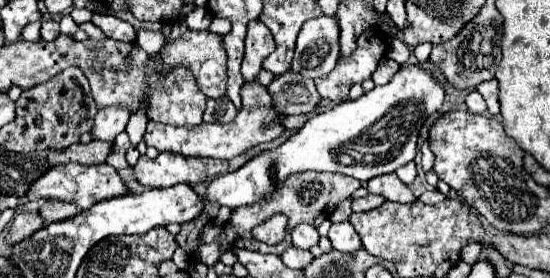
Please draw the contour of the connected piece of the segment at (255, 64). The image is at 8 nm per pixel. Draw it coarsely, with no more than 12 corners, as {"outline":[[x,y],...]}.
{"outline":[[260,20],[248,24],[240,72],[252,82],[262,60],[274,52],[274,38]]}

